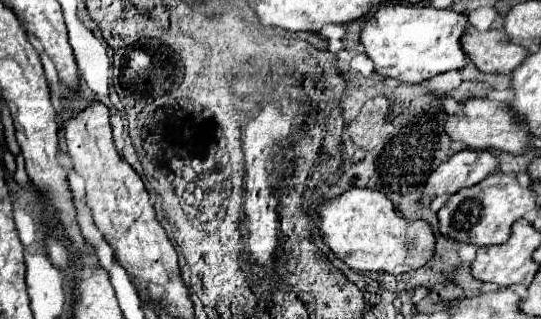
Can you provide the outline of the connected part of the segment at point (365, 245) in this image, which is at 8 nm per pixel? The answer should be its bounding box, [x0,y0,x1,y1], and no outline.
[318,188,436,274]

